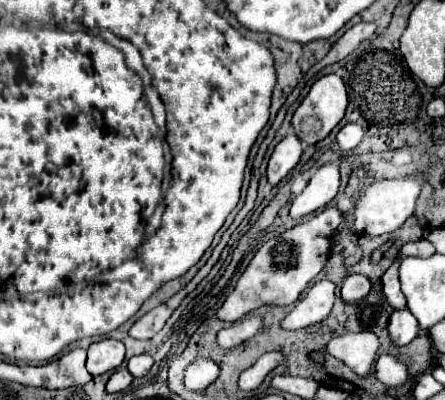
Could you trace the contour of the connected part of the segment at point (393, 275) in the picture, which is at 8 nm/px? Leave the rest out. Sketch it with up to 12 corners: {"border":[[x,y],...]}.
{"border":[[399,260],[383,274],[383,294],[395,310],[405,308],[399,288]]}

